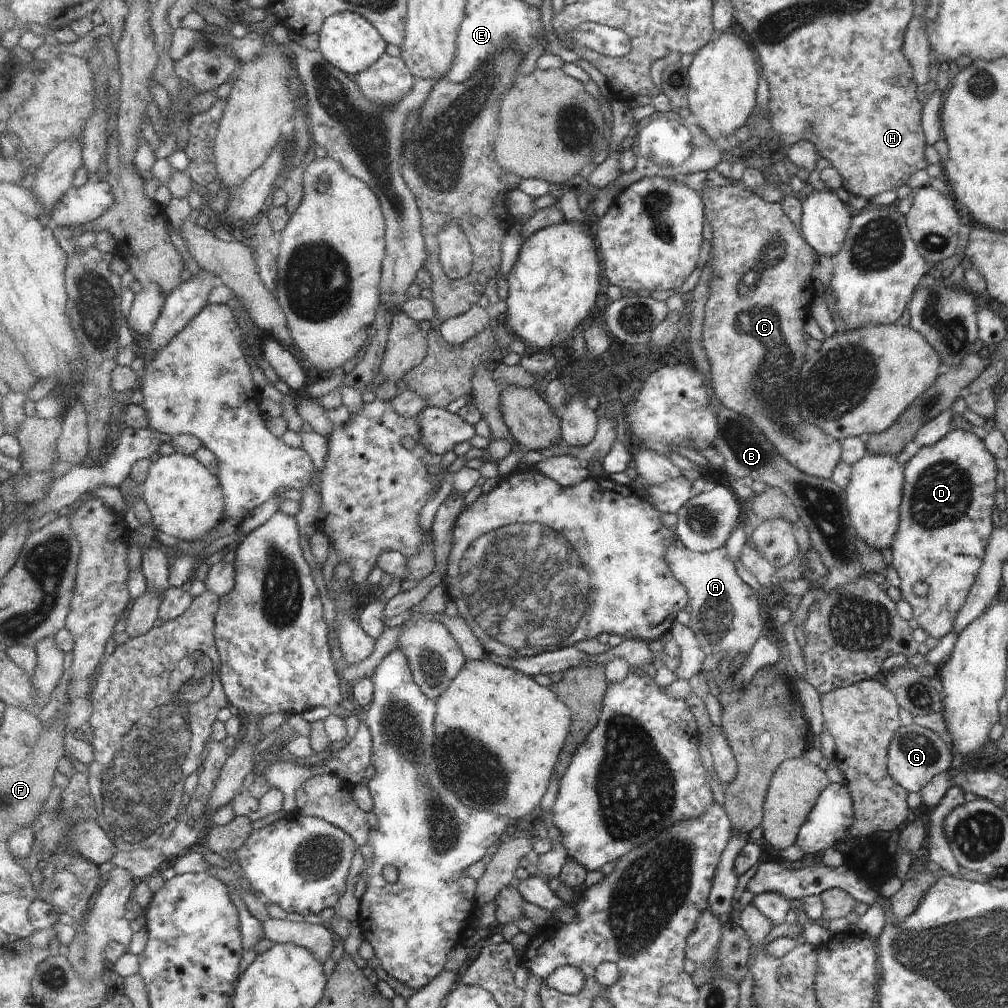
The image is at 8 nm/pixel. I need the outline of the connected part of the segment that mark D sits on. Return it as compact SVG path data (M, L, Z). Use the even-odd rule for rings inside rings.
M952 428L942 439L935 442L935 444L919 447L915 455L903 465L903 486L901 491L901 502L898 508L898 527L889 548L891 555L890 566L893 567L893 570L895 570L897 576L899 576L900 585L898 589L900 596L906 600L907 604L911 607L911 616L913 620L917 622L917 628L921 628L924 633L927 633L927 636L931 636L931 638L935 638L935 640L939 640L942 636L945 636L948 632L952 631L952 622L957 616L958 610L963 606L968 590L973 584L975 575L978 573L978 570L982 565L982 558L984 557L984 552L992 532L991 512L994 510L993 493L996 491L995 476L997 476L997 470L999 467L1000 463L985 448L980 432L974 431L970 433L961 429ZM917 580L927 584L926 595L917 596L913 593L913 584L915 584Z

